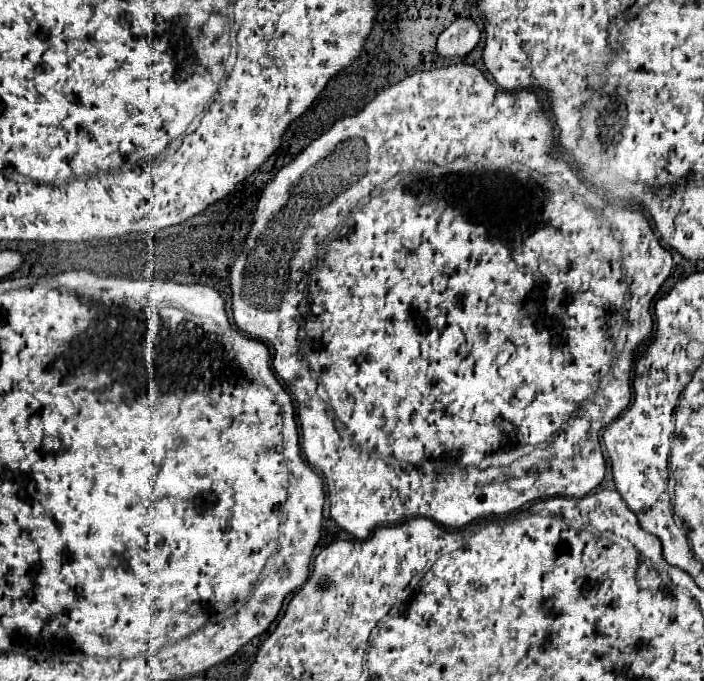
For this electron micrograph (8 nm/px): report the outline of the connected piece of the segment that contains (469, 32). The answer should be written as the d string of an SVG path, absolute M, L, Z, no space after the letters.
M458 18L440 34L436 52L442 58L464 58L478 44L480 34L472 18Z

